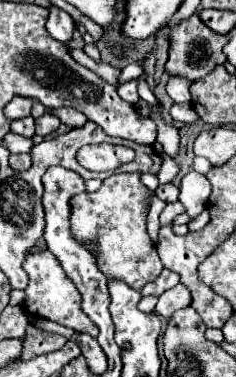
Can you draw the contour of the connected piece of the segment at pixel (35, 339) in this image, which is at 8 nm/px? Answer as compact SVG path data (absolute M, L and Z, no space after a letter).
M27 314L27 316L29 316L29 326L27 326L27 332L25 332L23 352L21 352L19 360L31 360L35 356L41 356L41 354L47 354L47 352L55 352L67 342L65 336L41 330L35 324L35 318L31 314Z

